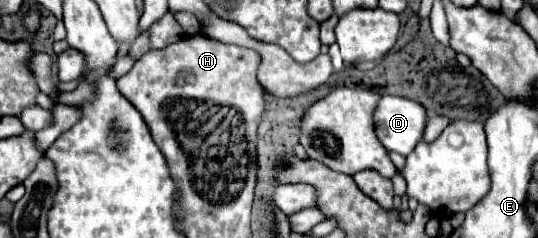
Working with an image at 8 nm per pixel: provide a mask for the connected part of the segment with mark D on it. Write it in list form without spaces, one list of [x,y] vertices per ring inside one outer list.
[[[382,95],[374,113],[374,125],[382,145],[400,155],[412,153],[424,135],[426,123],[428,111],[424,105],[396,95]]]

